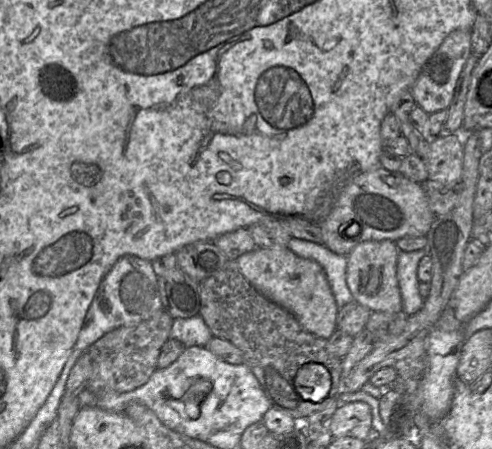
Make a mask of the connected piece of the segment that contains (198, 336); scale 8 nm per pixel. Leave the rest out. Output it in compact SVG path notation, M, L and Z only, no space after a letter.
M200 314L191 318L176 318L170 331L170 339L180 341L186 348L206 346L213 337Z

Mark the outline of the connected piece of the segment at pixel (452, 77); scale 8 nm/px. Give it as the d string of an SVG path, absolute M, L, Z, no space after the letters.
M457 29L448 34L437 50L422 67L410 91L427 114L448 109L452 103L459 76L471 55L471 30Z

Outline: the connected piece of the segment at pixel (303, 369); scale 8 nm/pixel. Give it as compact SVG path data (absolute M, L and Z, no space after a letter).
M306 363L297 370L294 386L303 400L319 403L329 394L330 374L322 364Z

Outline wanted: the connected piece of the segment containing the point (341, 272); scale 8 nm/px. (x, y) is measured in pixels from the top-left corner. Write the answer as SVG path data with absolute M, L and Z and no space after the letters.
M295 237L289 240L287 247L296 255L321 265L339 309L354 300L346 282L347 256L336 254L323 244Z

